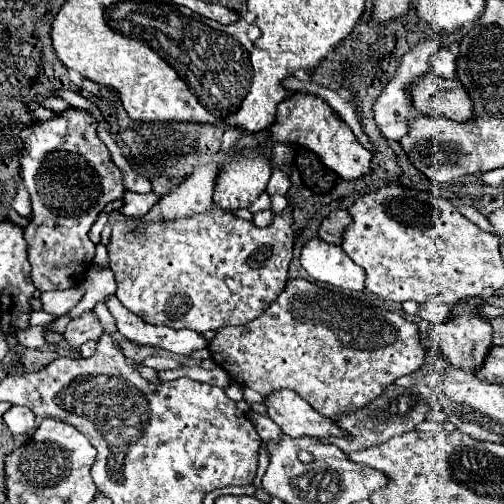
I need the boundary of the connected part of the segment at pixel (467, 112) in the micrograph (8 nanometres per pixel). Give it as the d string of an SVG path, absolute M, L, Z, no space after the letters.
M427 72L411 86L413 106L427 116L445 116L455 122L473 120L473 102L465 86L457 80L445 80L437 72Z

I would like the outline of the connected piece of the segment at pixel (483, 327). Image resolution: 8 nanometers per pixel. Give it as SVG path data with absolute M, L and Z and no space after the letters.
M465 300L461 304L455 304L453 310L453 318L445 324L437 326L437 336L439 336L439 344L443 350L443 356L449 364L453 364L455 368L463 368L463 370L477 370L483 364L485 354L489 354L491 350L491 324L487 320L483 320L481 316L477 316L477 306L481 302L479 300Z

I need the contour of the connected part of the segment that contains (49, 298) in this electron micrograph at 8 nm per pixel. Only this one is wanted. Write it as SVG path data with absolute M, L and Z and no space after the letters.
M81 284L69 288L69 290L61 290L61 292L43 292L41 300L43 300L43 310L55 316L63 316L67 314L85 294L85 288Z

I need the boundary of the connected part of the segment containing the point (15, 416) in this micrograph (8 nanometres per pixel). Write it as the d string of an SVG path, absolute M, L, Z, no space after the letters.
M13 406L3 414L3 420L13 434L29 434L35 426L35 416L25 406Z

